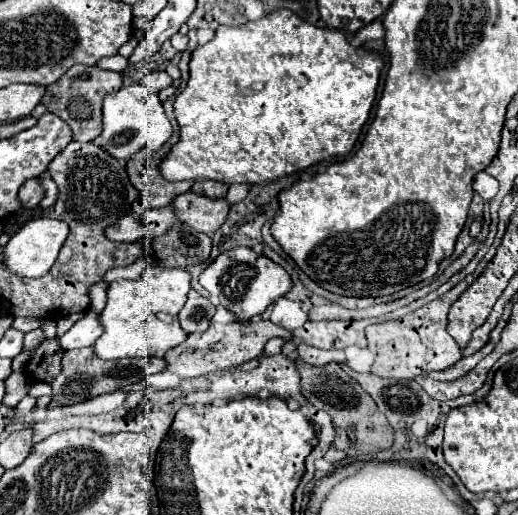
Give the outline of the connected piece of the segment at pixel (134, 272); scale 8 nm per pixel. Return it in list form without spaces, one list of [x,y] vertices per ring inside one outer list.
[[[140,257],[136,263],[132,265],[126,265],[126,267],[114,267],[110,269],[106,275],[104,275],[104,281],[106,283],[112,283],[116,279],[140,279],[142,277],[142,271],[150,265],[154,265],[156,261],[154,259],[148,259],[148,257]]]

